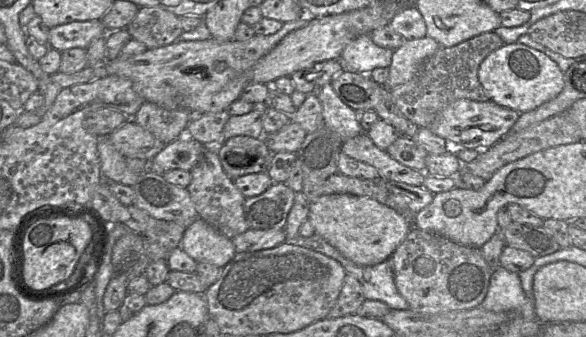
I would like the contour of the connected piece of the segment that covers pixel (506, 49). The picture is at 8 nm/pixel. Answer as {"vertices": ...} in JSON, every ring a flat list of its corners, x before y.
{"vertices":[[519,42,504,44,481,63,478,79,490,100,519,114,555,98,564,88,564,73,546,54]]}

